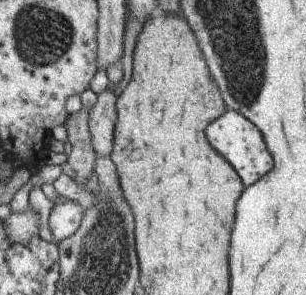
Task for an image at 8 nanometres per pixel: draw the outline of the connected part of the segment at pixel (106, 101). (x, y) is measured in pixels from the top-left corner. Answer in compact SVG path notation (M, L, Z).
M109 87L98 95L97 102L90 110L89 131L98 156L109 156L112 152L117 119L117 100L115 92Z

